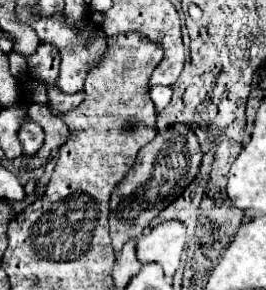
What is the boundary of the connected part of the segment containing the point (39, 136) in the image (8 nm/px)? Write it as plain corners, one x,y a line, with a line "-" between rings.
29,115
23,119
23,127
19,127
19,143
23,147
23,157
35,155
43,145
43,129

